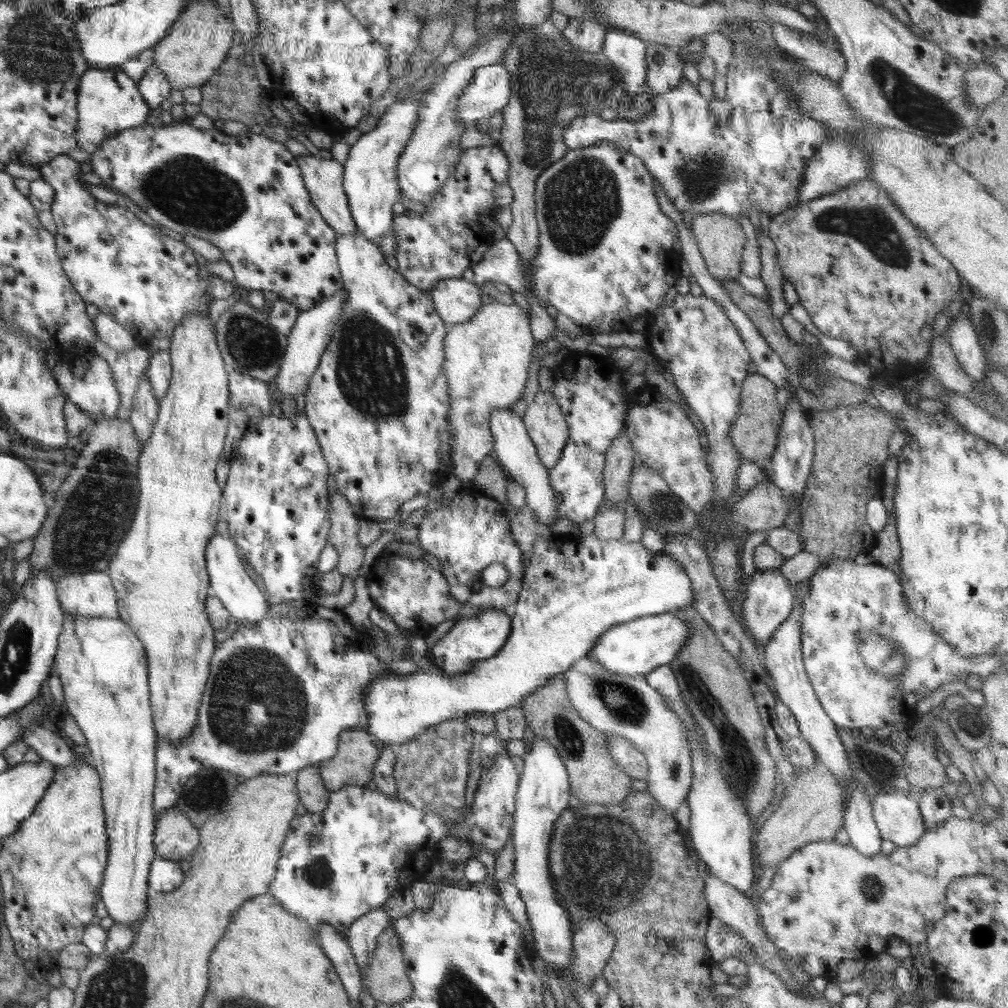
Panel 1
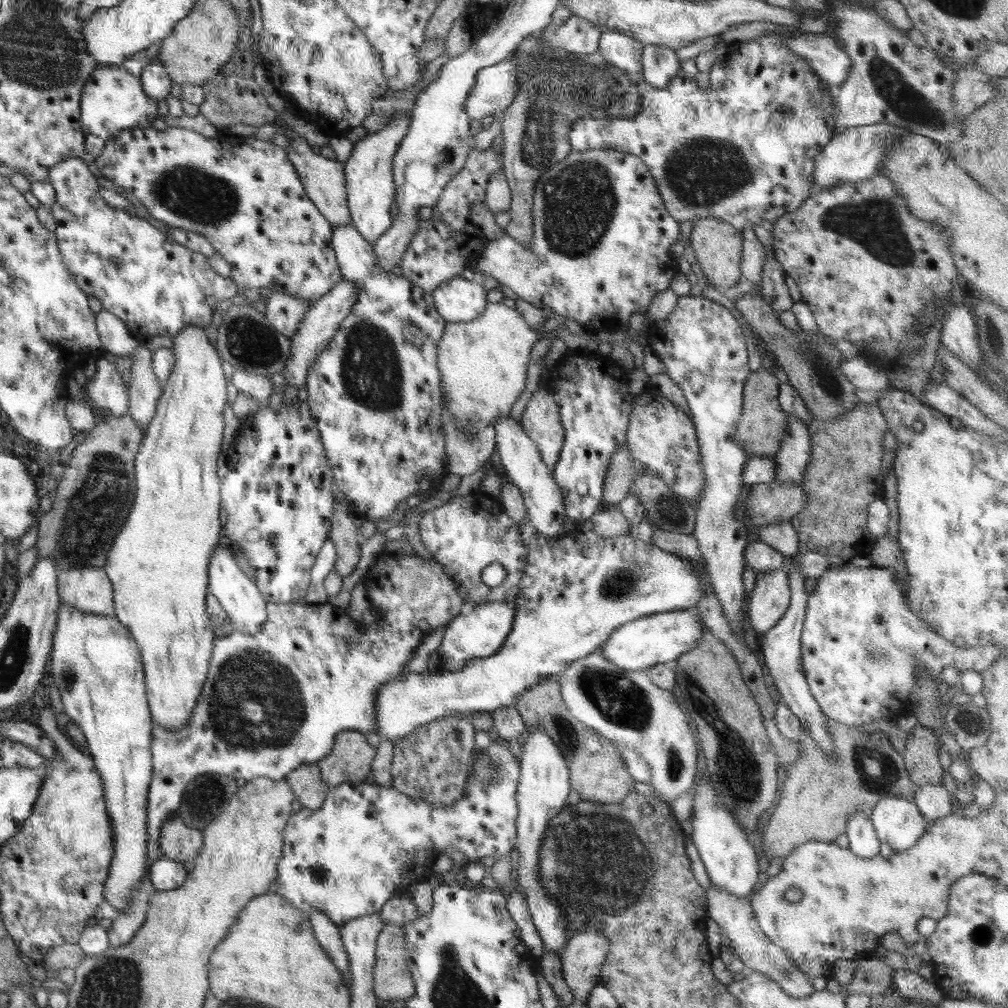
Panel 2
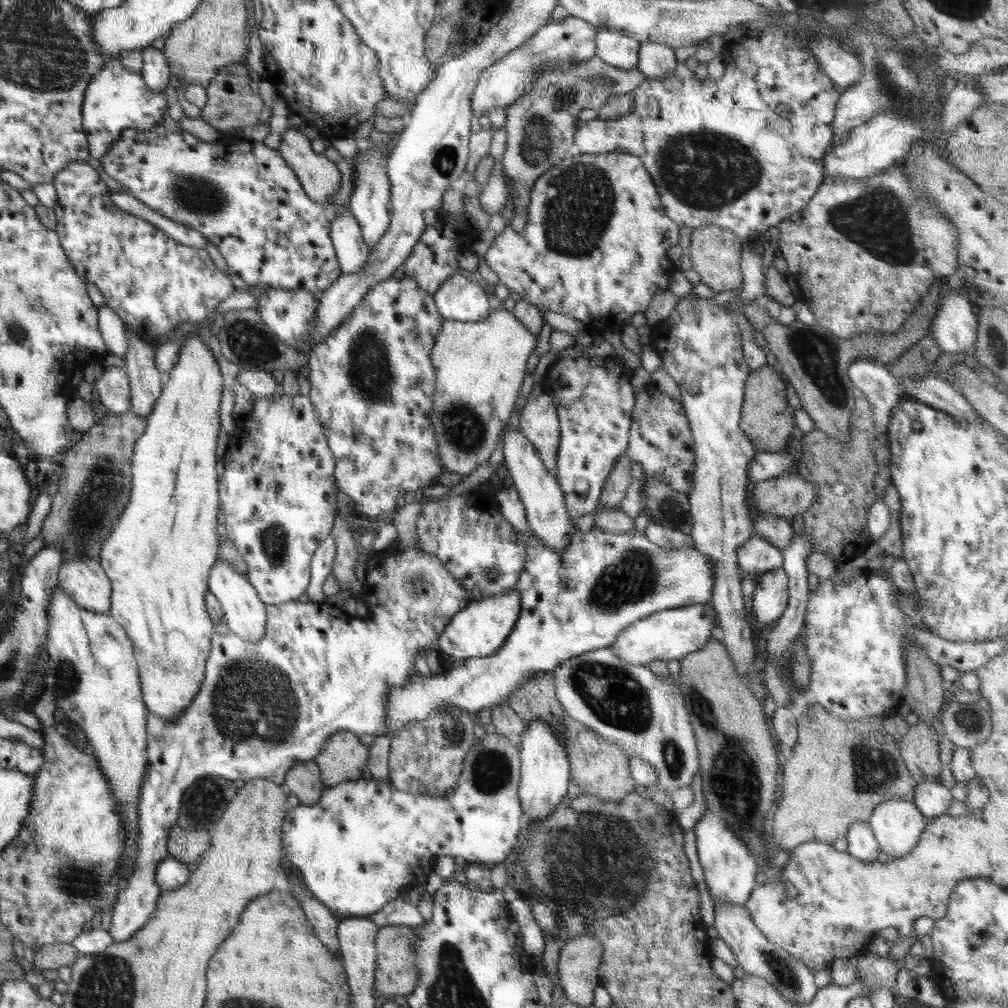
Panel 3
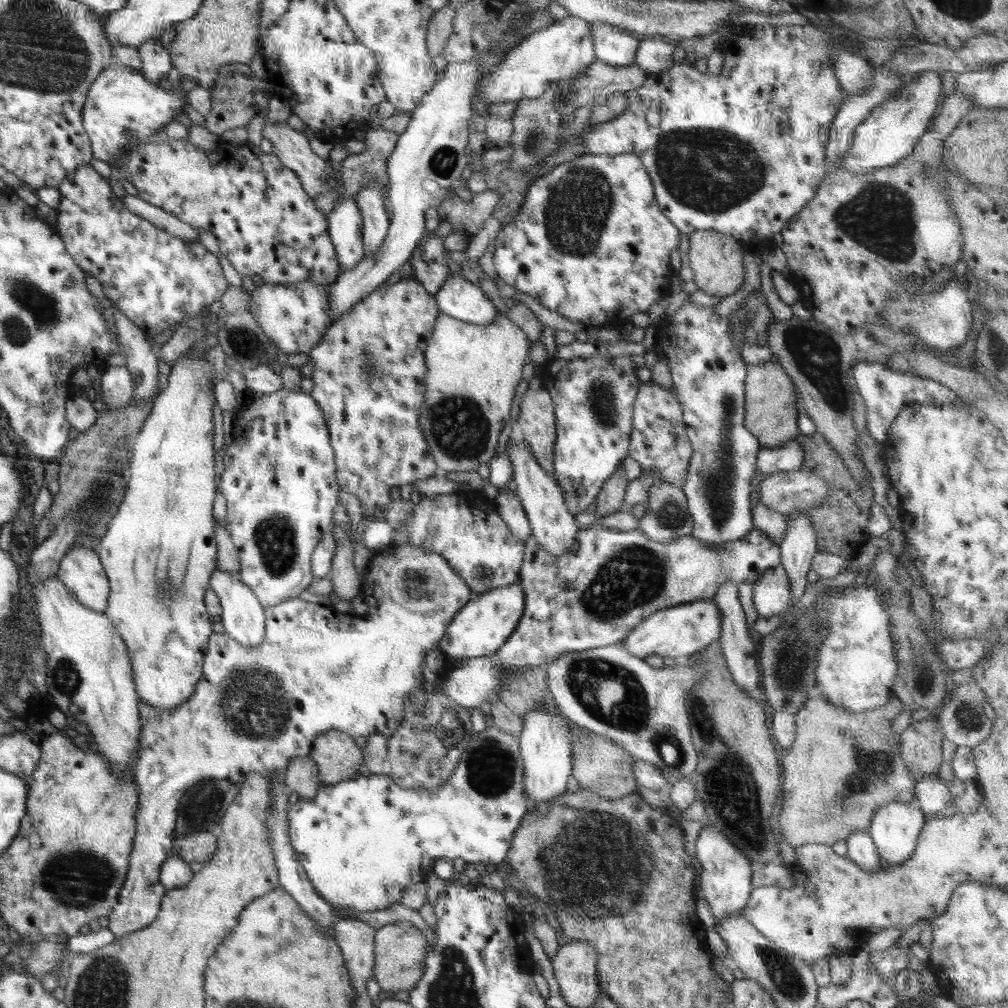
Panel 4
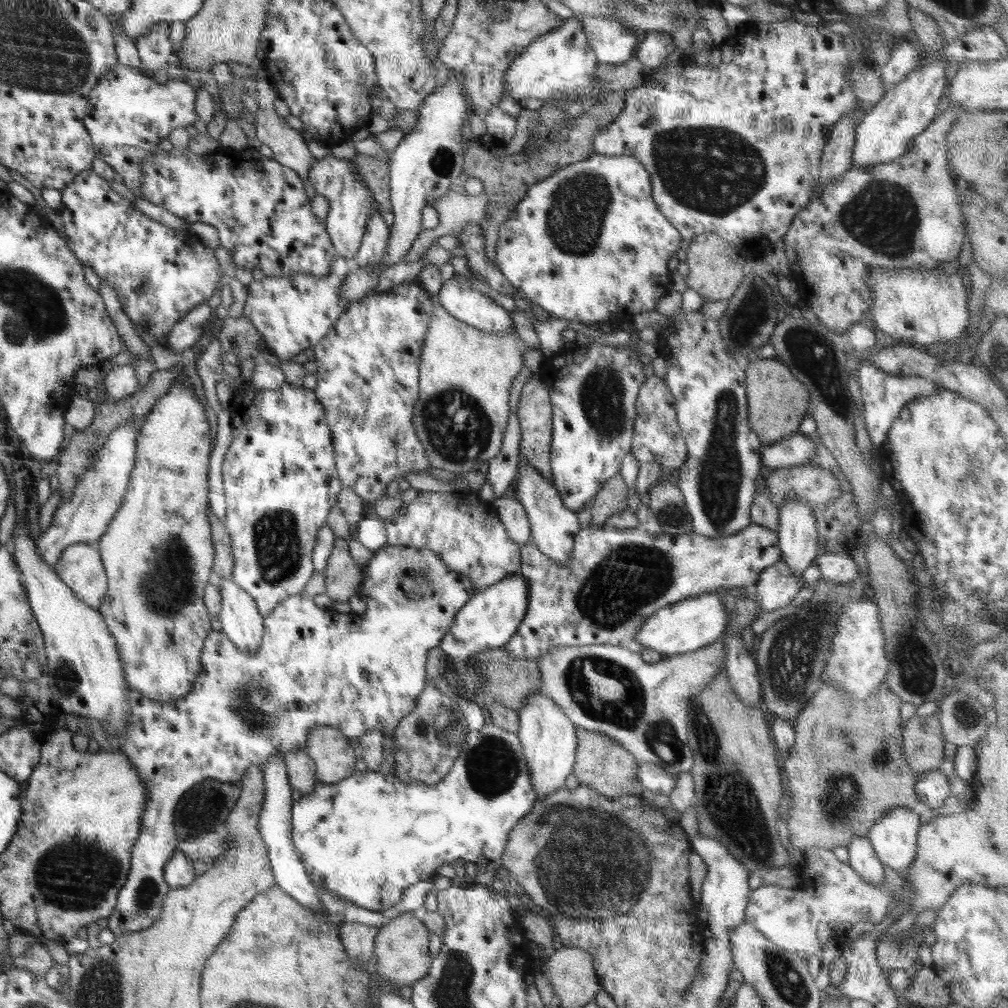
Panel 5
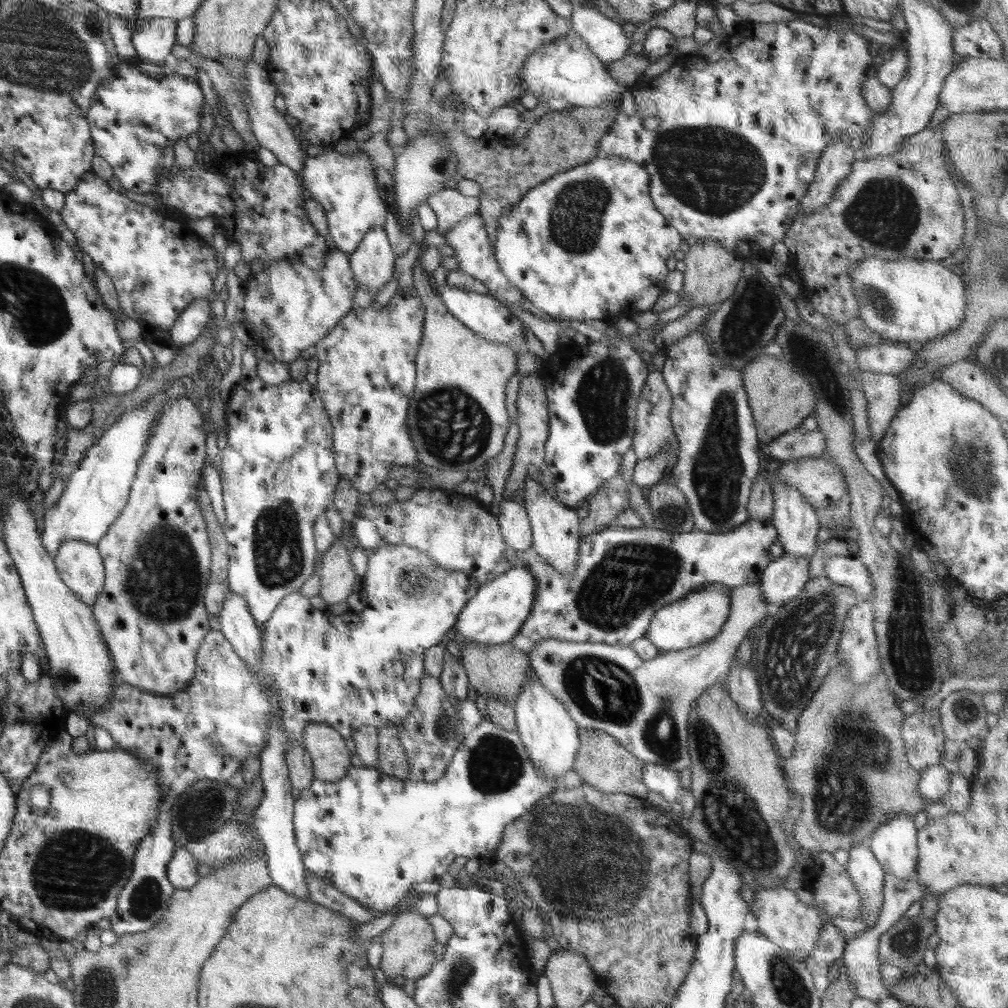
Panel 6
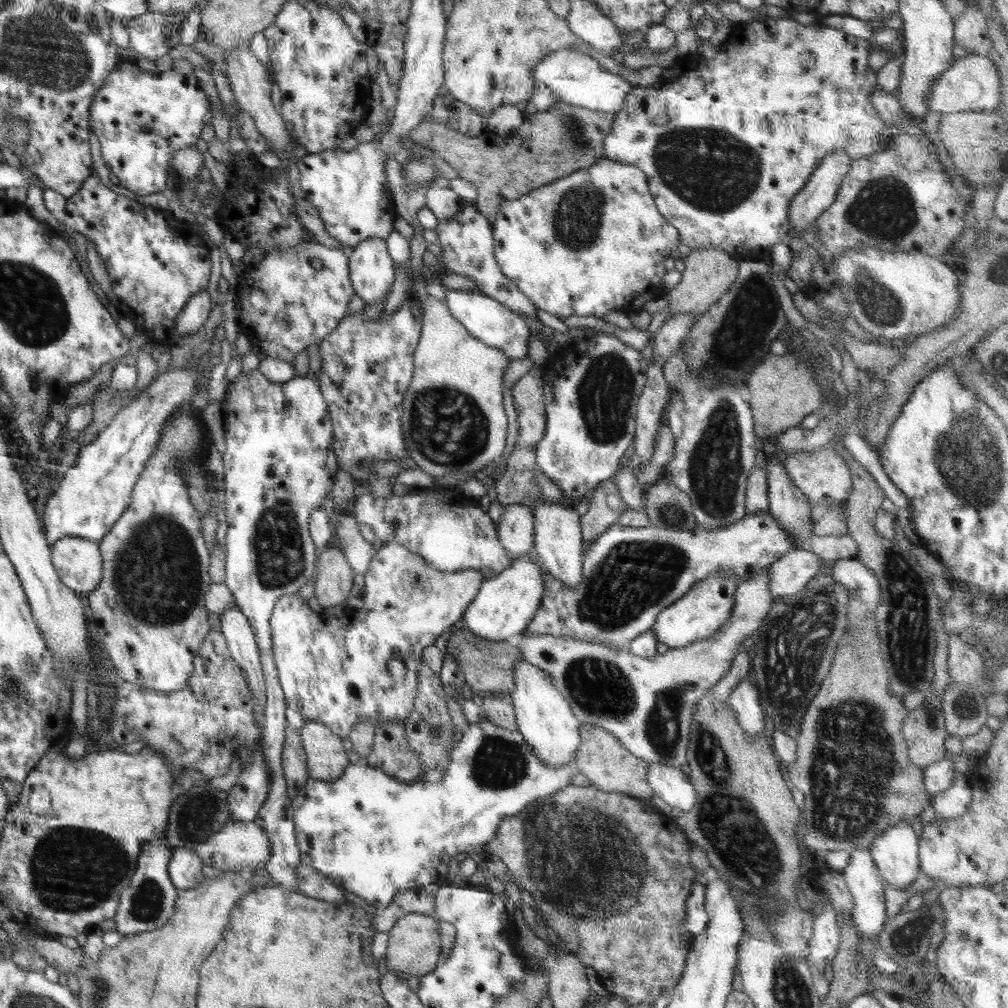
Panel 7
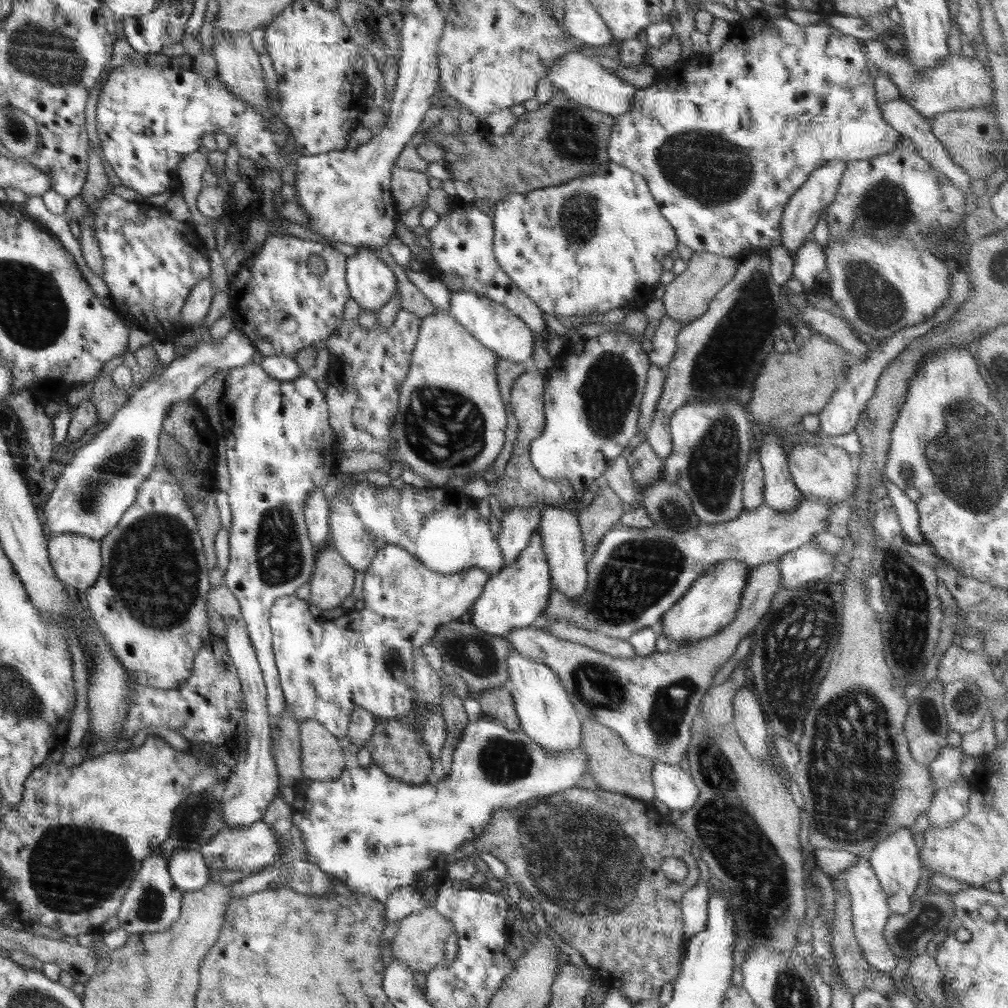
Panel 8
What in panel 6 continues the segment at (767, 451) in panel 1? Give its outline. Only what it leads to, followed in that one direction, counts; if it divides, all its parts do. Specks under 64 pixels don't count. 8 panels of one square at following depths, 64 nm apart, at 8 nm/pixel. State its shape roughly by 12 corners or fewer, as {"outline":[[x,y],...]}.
{"outline":[[789,358],[743,372],[757,439],[796,430],[816,395]]}

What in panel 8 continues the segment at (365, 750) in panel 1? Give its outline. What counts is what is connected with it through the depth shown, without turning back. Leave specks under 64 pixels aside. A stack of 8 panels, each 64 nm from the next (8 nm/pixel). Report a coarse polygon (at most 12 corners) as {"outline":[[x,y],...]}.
{"outline":[[313,719],[300,725],[303,777],[345,769],[338,740]]}

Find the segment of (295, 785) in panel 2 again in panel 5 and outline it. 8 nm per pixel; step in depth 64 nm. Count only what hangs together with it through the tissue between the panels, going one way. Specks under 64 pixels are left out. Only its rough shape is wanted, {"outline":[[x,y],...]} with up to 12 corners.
{"outline":[[304,750],[284,755],[290,787],[312,793],[315,762]]}

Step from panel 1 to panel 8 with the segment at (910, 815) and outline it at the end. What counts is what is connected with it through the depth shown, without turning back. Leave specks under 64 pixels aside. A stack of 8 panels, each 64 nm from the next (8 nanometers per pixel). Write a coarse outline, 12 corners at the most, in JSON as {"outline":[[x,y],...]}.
{"outline":[[910,828],[878,842],[869,864],[892,914],[912,908],[924,870]]}

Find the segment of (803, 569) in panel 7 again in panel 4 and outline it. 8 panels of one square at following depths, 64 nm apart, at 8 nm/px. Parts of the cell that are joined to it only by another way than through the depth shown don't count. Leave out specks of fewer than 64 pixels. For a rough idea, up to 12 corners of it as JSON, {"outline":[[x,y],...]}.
{"outline":[[782,565],[753,583],[760,617],[786,611],[791,584]]}

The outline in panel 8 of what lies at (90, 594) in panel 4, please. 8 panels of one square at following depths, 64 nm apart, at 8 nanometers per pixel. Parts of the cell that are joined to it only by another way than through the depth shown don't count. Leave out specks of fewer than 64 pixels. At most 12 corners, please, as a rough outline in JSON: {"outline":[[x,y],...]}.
{"outline":[[85,534],[50,537],[58,578],[81,594],[104,568],[101,542]]}

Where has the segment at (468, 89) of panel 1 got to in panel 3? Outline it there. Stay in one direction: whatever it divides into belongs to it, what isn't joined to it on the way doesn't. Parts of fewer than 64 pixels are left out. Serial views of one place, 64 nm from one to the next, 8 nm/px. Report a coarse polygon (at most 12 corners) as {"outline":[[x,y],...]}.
{"outline":[[570,15],[485,68],[474,116],[505,108],[544,72],[596,54],[598,28]]}

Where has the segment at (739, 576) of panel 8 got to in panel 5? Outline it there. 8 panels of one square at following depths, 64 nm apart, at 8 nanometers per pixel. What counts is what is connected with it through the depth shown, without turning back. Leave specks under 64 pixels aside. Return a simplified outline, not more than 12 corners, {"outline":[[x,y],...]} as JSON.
{"outline":[[718,593],[657,610],[634,648],[676,655],[723,636],[727,610]]}

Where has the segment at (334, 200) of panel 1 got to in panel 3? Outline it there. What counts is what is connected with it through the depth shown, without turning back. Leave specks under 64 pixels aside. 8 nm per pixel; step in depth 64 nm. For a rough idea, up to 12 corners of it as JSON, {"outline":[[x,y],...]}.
{"outline":[[294,128],[277,150],[308,198],[330,216],[341,184],[336,163]]}

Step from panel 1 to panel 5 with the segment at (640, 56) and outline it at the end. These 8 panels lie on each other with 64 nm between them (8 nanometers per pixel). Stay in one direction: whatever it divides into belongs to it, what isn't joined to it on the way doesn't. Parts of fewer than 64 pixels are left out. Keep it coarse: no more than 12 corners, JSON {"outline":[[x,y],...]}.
{"outline":[[578,14],[599,64],[622,64],[636,35],[616,20]]}

